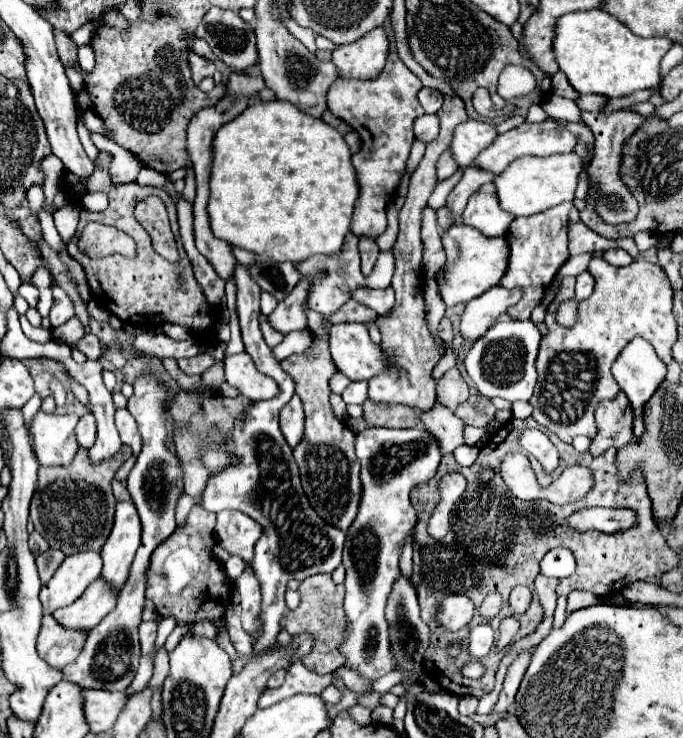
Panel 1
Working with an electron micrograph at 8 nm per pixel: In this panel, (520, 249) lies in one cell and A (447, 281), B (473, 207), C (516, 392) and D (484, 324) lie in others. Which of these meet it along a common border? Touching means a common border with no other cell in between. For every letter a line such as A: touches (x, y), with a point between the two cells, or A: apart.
A: touches (508, 258)
B: touches (508, 226)
C: touches (518, 319)
D: touches (516, 300)

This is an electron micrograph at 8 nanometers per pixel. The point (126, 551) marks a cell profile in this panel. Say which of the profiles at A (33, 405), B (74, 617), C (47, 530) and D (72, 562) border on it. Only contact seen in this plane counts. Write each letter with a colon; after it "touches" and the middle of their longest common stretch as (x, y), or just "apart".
A: apart
B: touches (108, 585)
C: touches (111, 527)
D: touches (101, 564)

